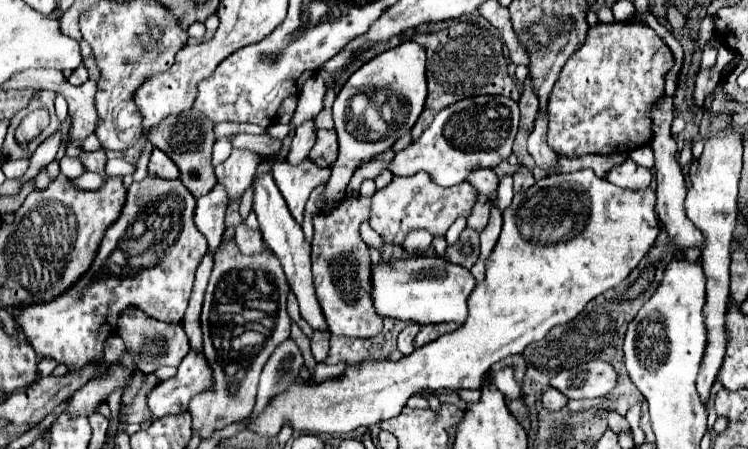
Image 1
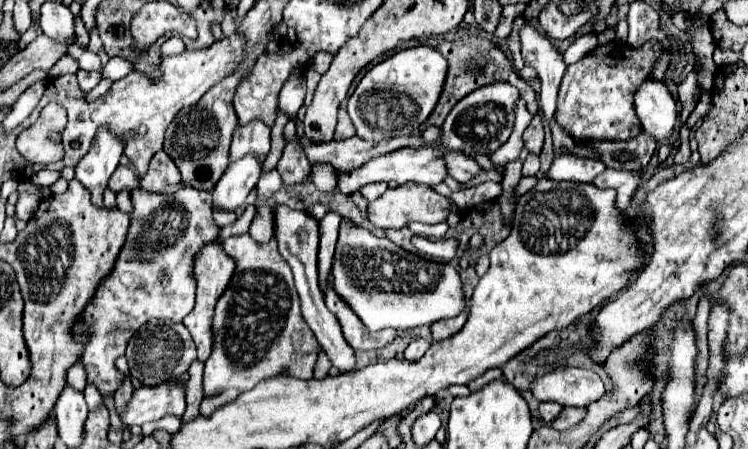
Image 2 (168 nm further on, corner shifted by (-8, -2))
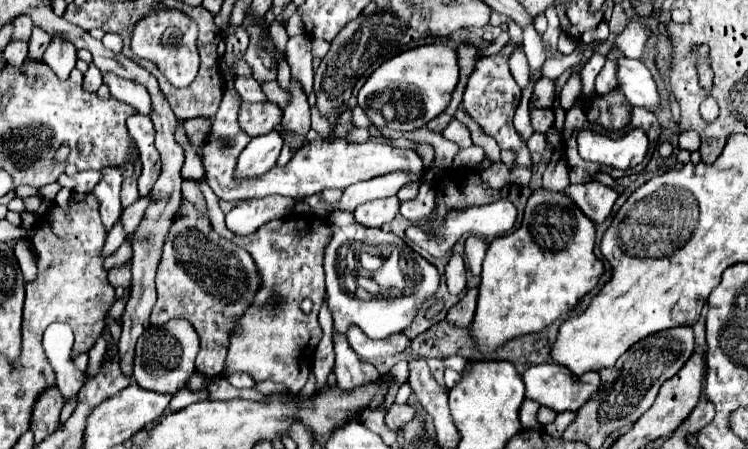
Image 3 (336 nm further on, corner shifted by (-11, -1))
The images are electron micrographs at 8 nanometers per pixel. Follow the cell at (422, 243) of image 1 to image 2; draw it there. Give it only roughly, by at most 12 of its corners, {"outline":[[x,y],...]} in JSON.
{"outline":[[410,223],[410,231],[424,239],[440,239],[448,223]]}

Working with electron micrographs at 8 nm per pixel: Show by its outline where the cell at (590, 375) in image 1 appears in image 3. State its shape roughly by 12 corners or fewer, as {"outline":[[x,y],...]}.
{"outline":[[561,364],[525,370],[525,396],[555,412],[579,410],[599,392],[597,372]]}

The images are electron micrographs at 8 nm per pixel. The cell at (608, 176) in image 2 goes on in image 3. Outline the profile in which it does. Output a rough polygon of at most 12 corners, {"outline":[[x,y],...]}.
{"outline":[[597,180],[565,192],[595,224],[611,214],[619,192]]}

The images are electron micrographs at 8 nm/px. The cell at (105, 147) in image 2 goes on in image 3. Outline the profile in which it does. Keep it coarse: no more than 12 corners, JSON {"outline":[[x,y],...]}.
{"outline":[[101,168],[93,188],[103,226],[111,230],[123,212],[121,168]]}

